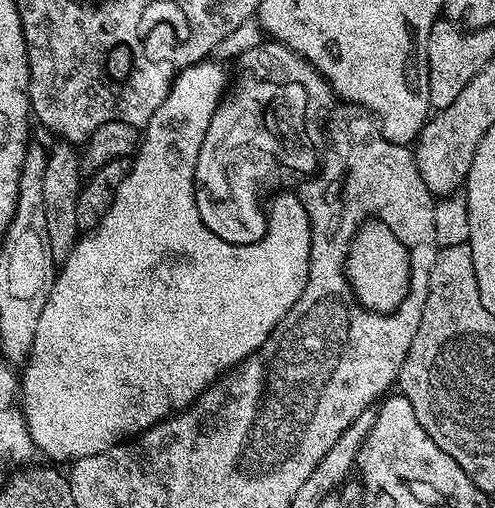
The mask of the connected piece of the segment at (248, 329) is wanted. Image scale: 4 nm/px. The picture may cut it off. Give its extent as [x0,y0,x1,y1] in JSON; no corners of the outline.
[18,58,312,462]

